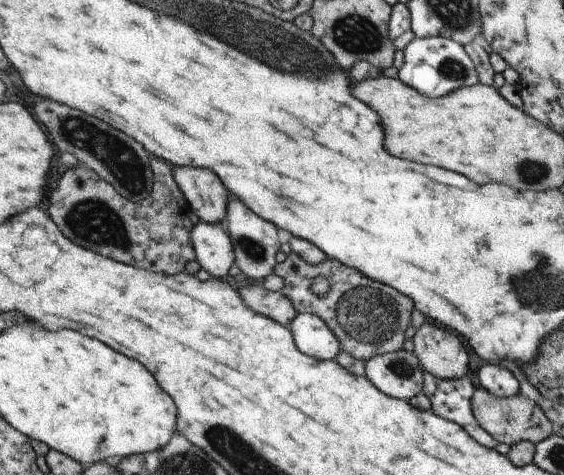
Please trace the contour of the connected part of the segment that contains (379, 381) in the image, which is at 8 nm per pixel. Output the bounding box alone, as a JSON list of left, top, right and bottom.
[365,352,423,400]

